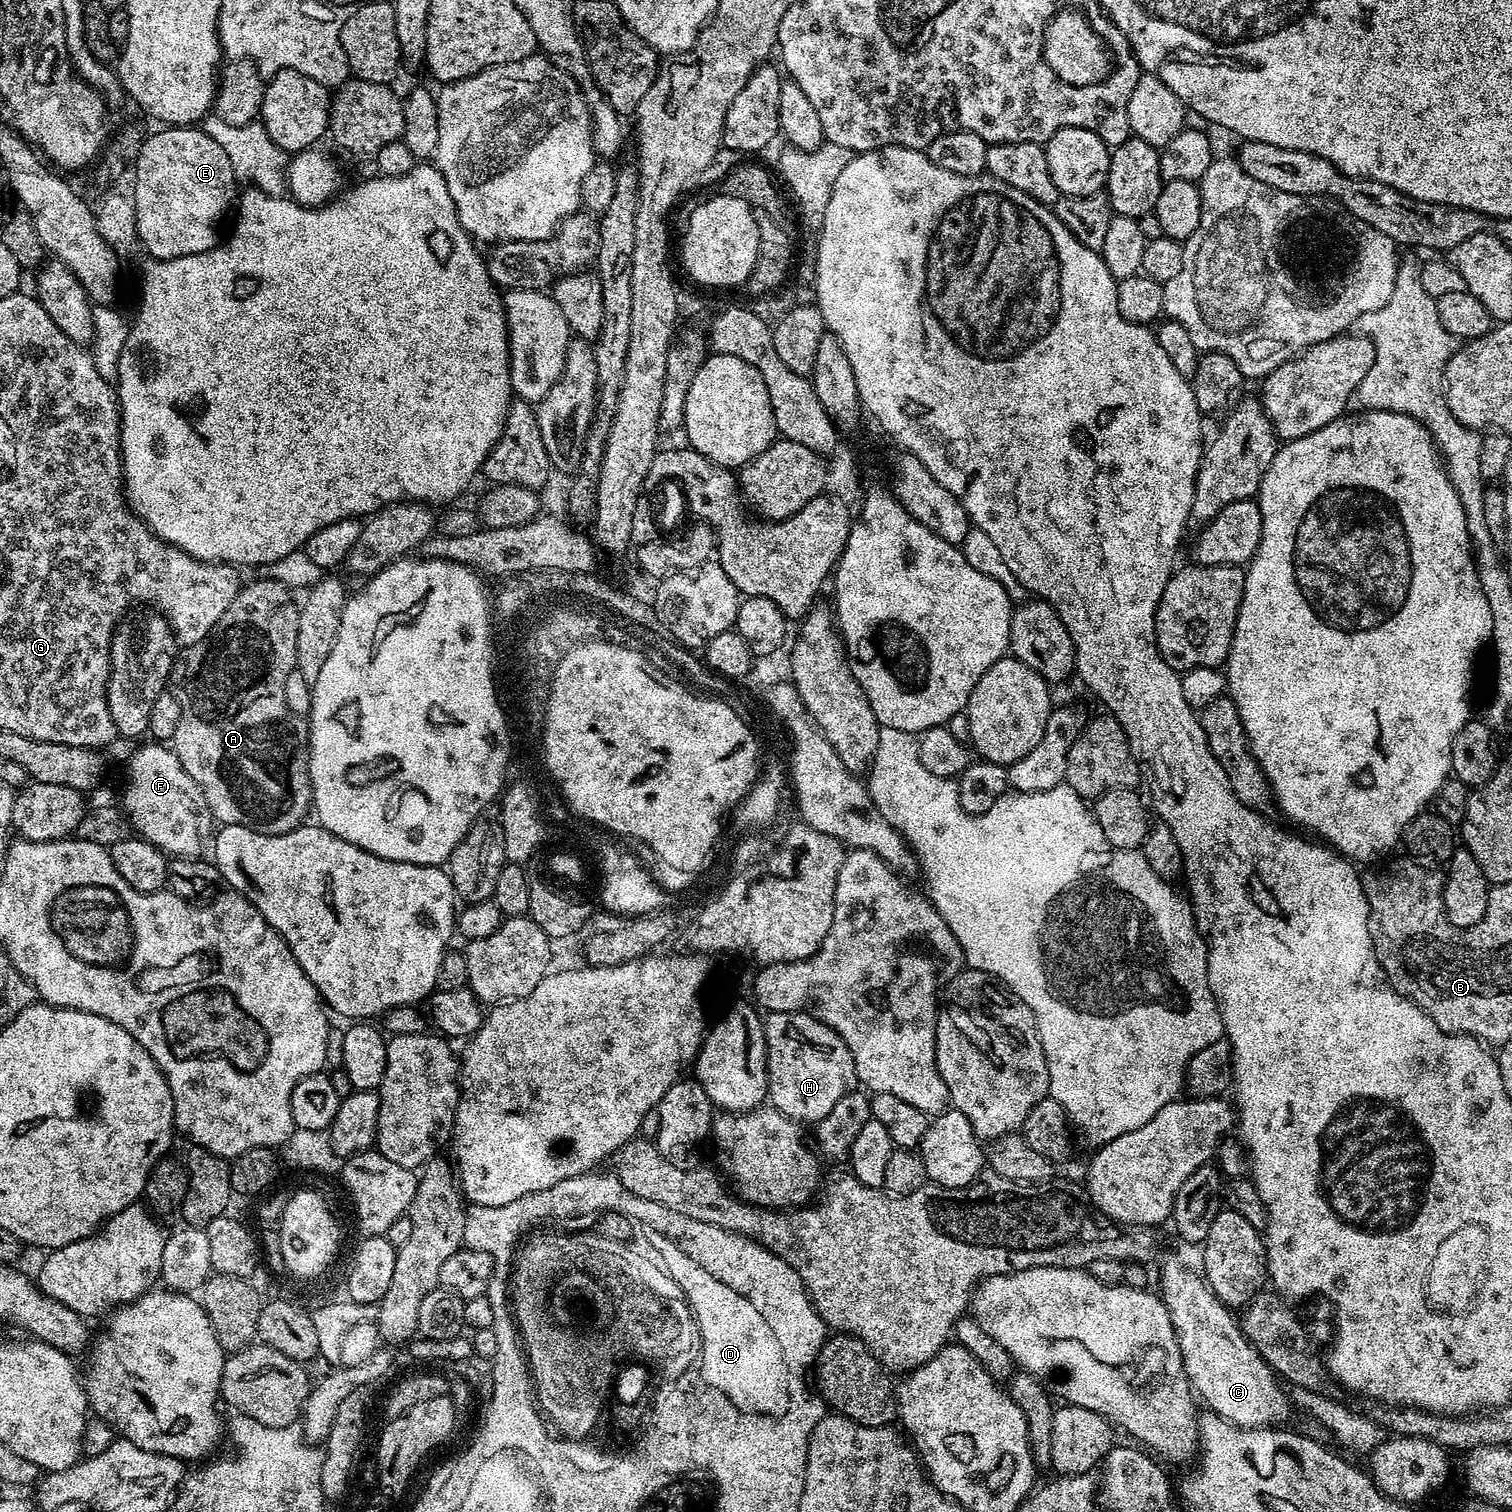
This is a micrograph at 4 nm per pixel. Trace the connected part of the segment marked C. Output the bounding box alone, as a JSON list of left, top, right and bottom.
[1158,1260,1288,1428]

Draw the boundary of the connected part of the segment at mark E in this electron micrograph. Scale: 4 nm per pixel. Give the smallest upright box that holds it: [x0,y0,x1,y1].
[130,126,238,262]

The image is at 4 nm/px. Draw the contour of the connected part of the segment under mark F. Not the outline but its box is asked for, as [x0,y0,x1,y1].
[123,742,208,858]

